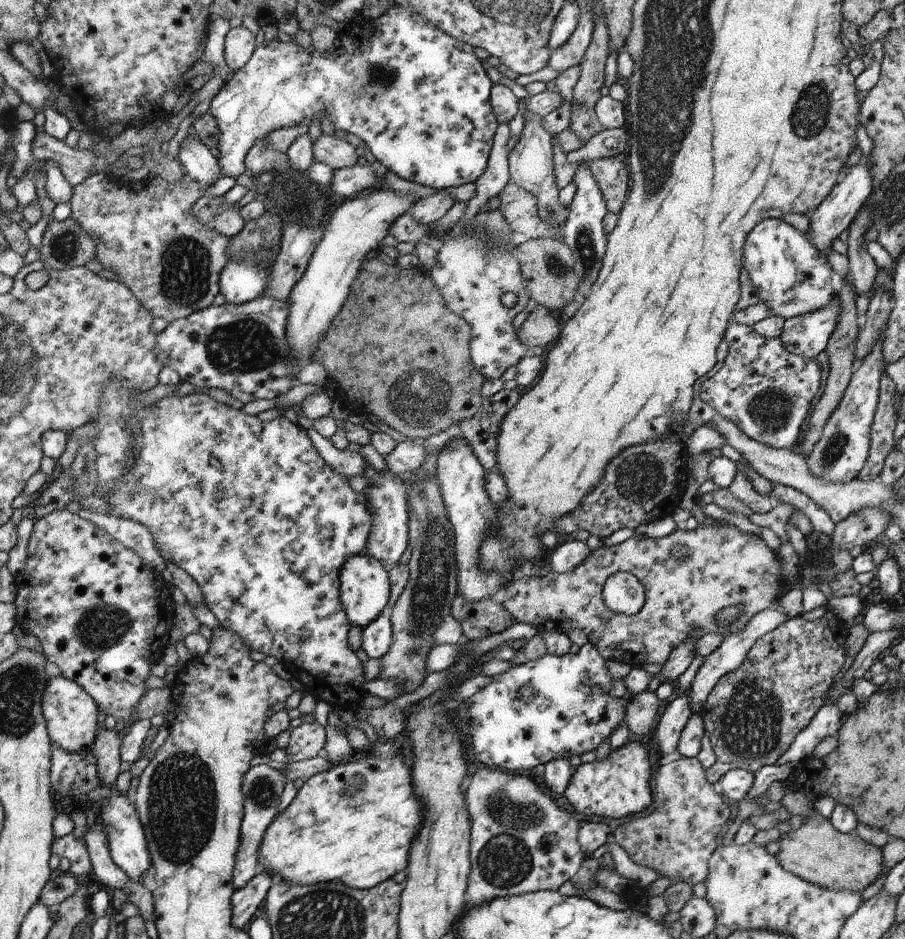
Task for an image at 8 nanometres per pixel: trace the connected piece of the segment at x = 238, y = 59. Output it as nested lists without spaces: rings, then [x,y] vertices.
[[[246,27],[233,28],[228,31],[225,38],[224,58],[231,70],[241,69],[254,52],[255,37]]]

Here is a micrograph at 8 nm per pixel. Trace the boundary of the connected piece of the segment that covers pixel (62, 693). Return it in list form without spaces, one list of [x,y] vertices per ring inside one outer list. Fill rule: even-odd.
[[[68,677],[51,678],[47,682],[44,694],[44,713],[48,721],[49,735],[56,745],[71,753],[85,751],[92,746],[96,728],[98,728],[98,708],[96,703],[76,681]]]

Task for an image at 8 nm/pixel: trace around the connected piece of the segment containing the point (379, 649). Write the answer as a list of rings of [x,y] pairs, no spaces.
[[[380,614],[363,628],[361,648],[370,659],[382,658],[393,641],[393,626],[389,615]]]

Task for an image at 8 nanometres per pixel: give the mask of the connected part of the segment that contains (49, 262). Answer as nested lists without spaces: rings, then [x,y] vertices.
[[[72,218],[62,222],[54,219],[43,233],[39,252],[40,259],[45,263],[45,270],[63,271],[74,267],[84,267],[86,262],[94,260],[96,248],[95,242],[80,228],[77,221]]]

